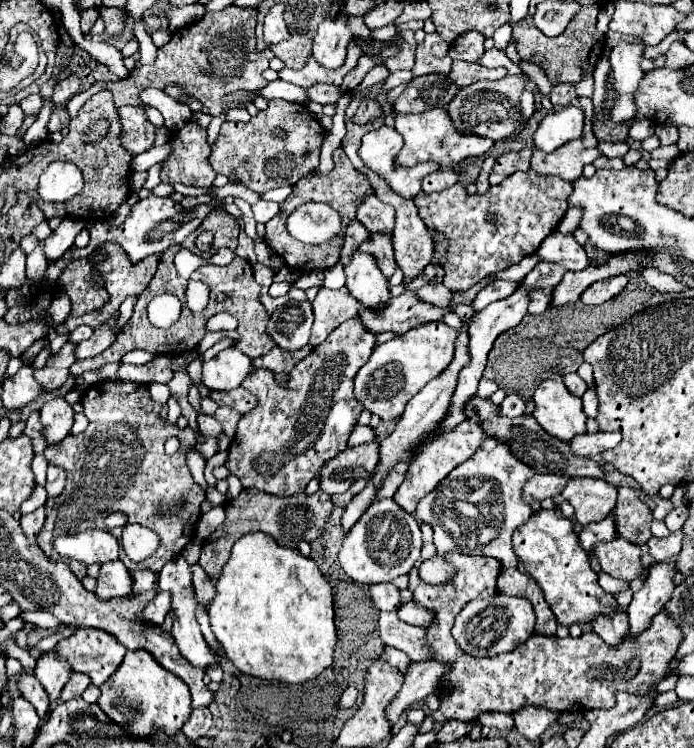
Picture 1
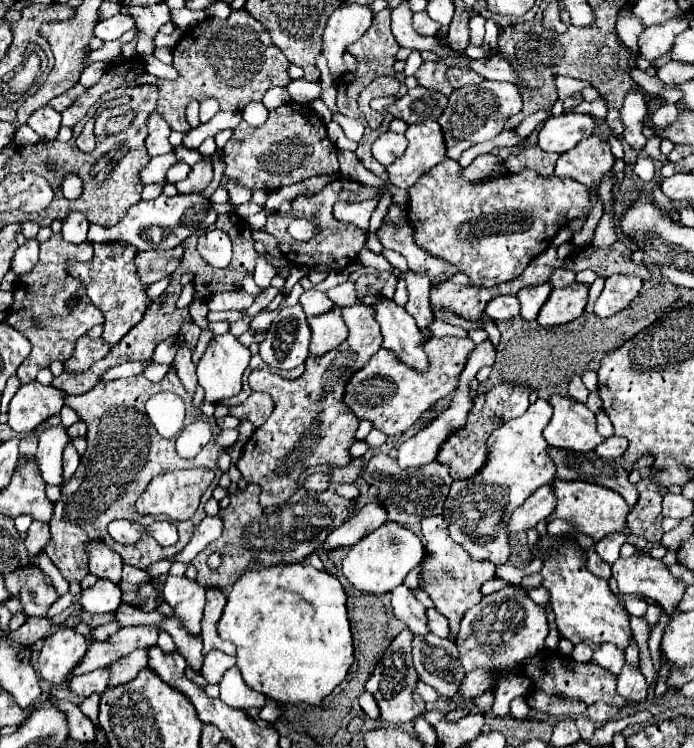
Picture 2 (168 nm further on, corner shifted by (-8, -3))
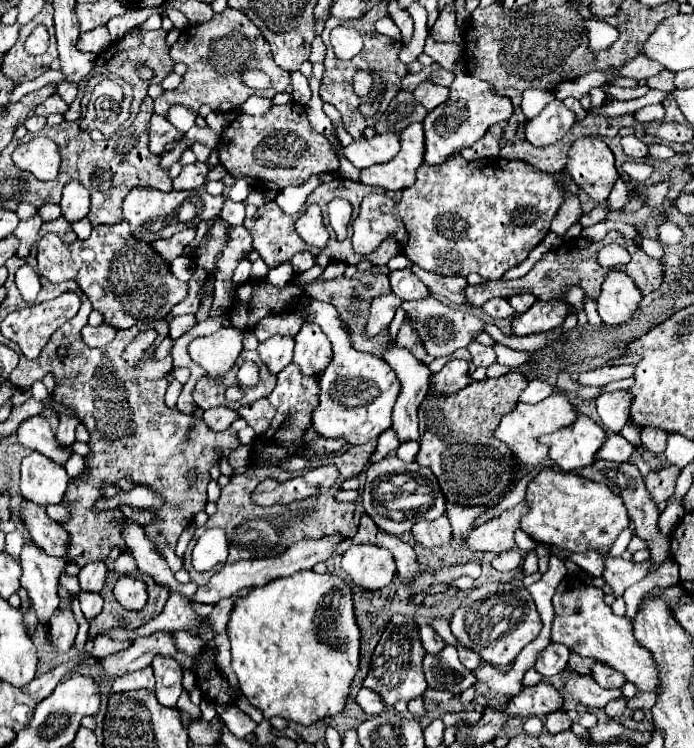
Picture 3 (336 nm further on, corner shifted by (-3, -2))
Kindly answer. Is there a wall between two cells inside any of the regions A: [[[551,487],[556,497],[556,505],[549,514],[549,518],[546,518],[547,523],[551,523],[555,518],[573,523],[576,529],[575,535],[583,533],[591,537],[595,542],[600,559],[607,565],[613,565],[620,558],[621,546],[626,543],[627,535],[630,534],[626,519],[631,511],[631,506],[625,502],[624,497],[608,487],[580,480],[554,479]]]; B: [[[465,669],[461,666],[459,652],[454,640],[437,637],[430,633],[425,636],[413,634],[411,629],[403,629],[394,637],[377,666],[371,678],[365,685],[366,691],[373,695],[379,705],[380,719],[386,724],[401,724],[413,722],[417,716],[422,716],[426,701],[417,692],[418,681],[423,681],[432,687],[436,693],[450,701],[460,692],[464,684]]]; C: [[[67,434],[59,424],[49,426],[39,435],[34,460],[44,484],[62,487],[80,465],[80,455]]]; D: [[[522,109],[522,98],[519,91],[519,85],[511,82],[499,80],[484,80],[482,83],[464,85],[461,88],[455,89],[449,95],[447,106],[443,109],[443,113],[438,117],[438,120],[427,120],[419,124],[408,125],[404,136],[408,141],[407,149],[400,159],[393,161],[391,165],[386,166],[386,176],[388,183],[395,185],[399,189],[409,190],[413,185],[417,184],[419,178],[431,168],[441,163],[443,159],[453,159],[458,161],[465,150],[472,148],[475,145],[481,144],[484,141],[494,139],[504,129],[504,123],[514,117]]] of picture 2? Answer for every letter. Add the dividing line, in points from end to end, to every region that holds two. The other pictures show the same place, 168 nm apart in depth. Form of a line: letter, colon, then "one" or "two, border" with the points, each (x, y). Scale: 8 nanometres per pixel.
A: two, border (626, 535), (621, 532), (613, 532), (600, 538), (595, 543)
B: two, border (414, 634), (411, 649), (412, 663), (420, 679)
C: two, border (70, 440), (62, 449), (61, 467), (64, 481)
D: two, border (438, 120), (437, 123), (444, 141), (446, 157)

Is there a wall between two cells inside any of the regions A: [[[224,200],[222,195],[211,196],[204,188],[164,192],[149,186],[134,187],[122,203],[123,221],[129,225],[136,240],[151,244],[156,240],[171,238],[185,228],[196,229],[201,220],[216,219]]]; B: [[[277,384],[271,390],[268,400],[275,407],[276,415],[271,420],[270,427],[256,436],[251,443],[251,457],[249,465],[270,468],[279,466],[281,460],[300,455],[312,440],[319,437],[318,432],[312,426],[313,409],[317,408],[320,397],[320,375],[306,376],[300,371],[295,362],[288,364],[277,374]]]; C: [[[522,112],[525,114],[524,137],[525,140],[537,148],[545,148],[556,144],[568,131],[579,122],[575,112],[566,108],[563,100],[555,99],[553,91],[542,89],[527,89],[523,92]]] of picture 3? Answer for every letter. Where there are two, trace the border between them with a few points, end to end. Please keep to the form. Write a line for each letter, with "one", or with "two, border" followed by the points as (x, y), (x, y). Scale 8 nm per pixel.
A: one
B: one
C: two, border (554, 99), (539, 112), (525, 122)

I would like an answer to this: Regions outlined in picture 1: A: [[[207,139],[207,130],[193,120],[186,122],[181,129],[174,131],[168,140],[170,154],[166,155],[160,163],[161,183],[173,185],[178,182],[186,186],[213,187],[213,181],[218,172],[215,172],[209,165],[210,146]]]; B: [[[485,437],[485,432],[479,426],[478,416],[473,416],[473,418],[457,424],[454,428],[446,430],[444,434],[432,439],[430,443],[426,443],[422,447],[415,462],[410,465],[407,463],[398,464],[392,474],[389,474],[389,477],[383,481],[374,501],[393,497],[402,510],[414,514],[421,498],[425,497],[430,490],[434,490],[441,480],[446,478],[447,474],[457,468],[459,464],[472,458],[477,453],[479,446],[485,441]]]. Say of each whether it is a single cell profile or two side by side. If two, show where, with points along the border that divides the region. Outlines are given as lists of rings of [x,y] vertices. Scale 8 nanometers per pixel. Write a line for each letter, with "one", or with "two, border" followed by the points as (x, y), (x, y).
A: one
B: two, border (408, 465), (404, 477), (393, 496)

